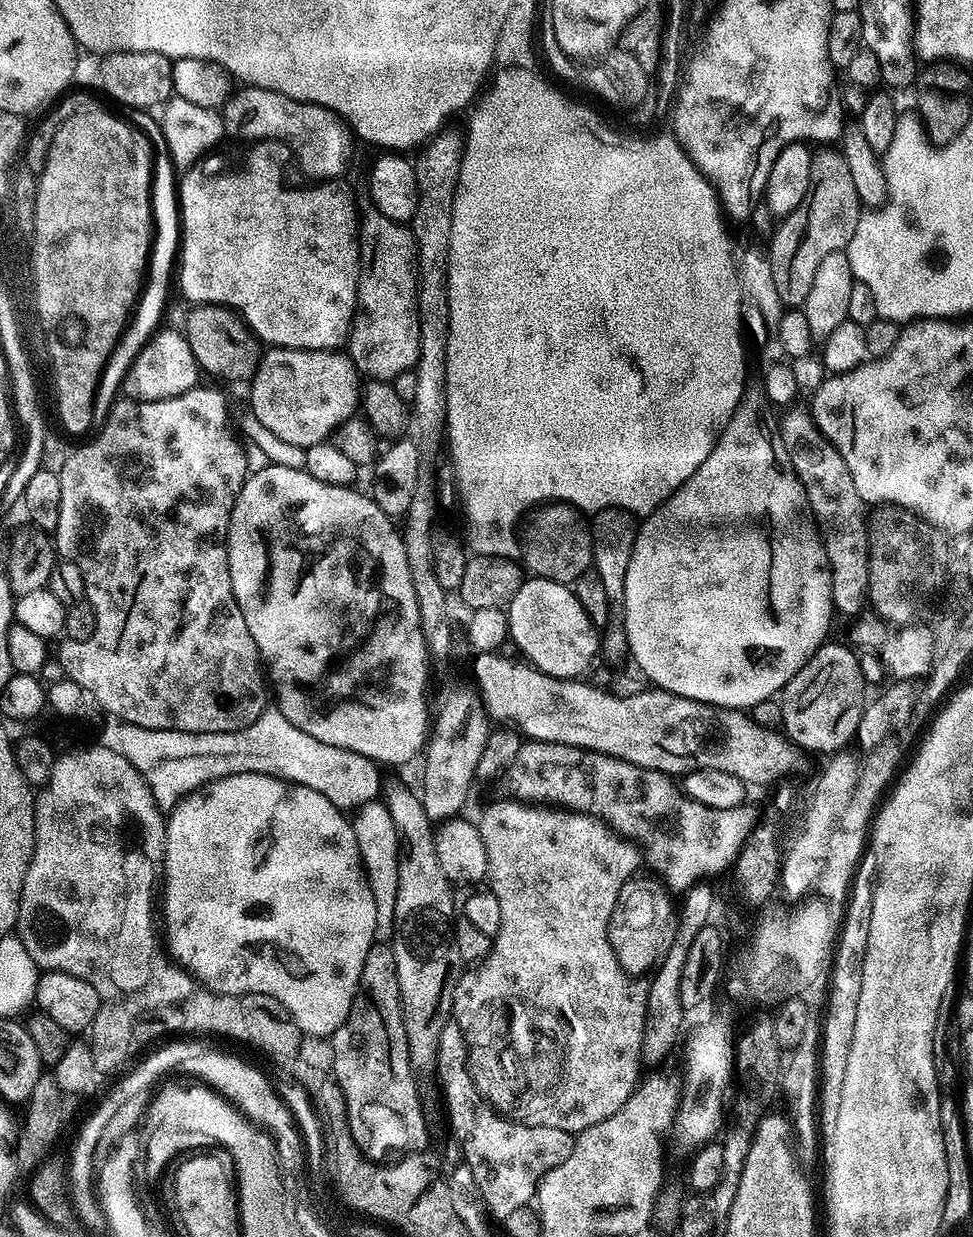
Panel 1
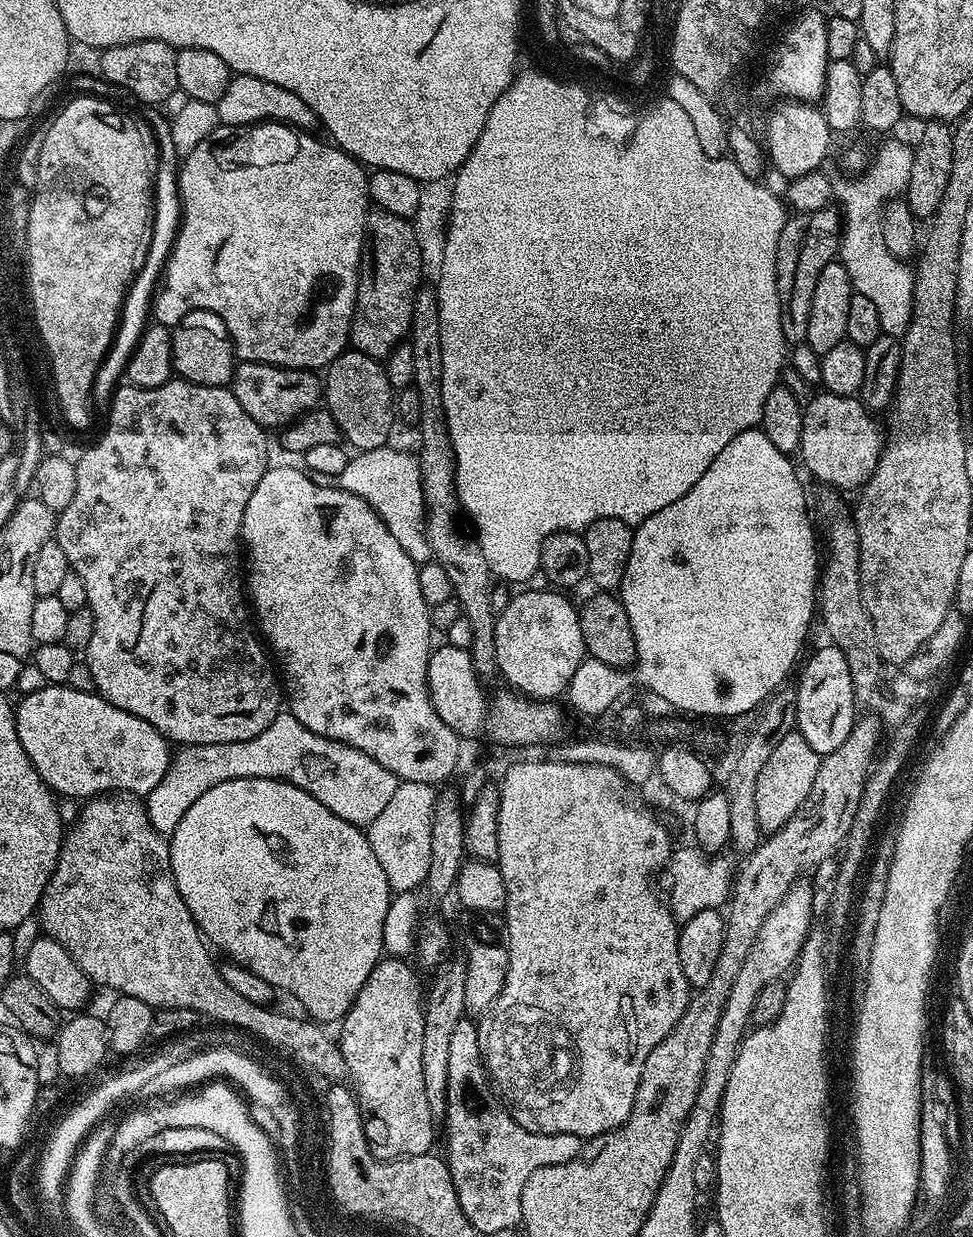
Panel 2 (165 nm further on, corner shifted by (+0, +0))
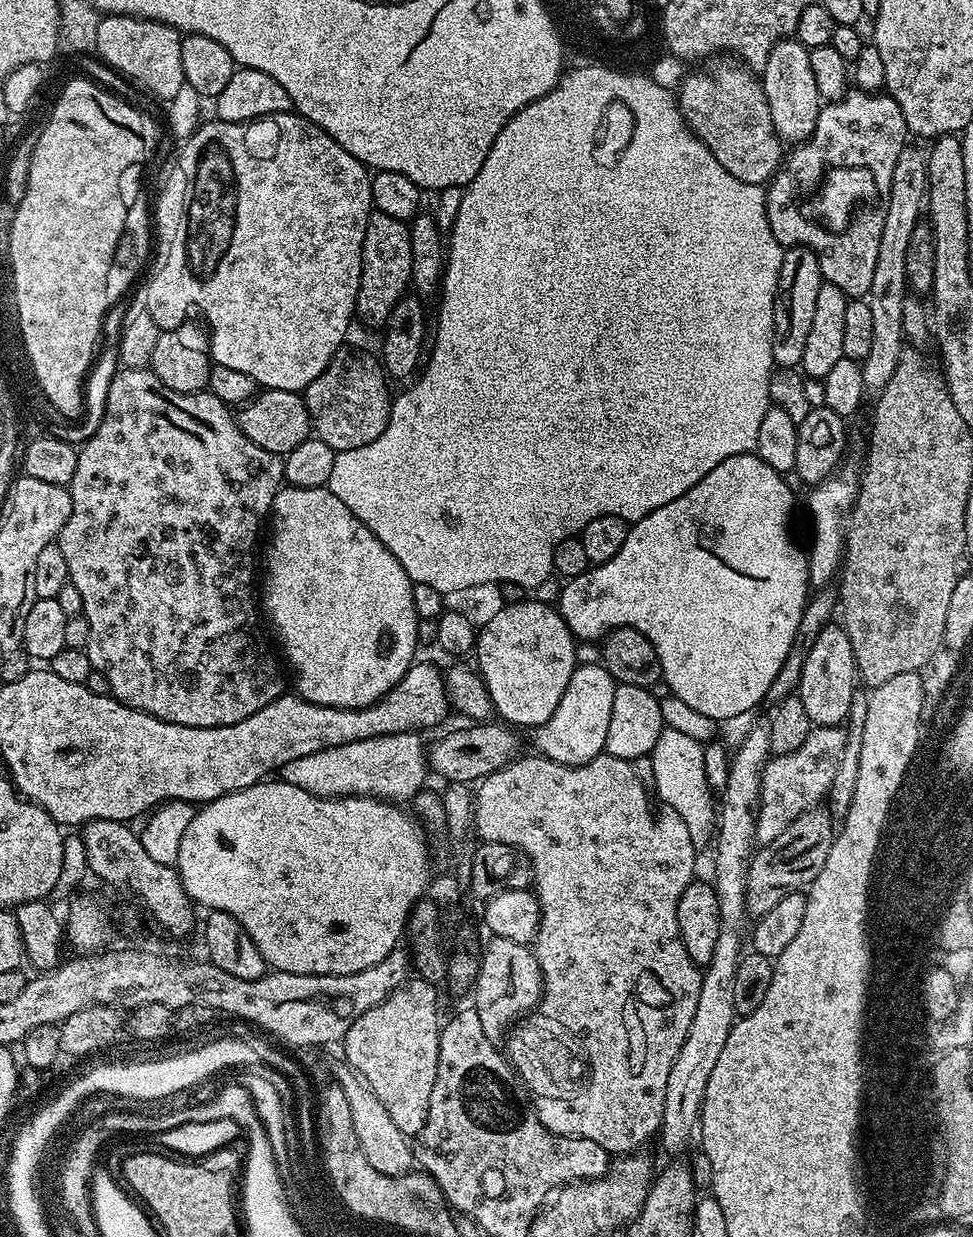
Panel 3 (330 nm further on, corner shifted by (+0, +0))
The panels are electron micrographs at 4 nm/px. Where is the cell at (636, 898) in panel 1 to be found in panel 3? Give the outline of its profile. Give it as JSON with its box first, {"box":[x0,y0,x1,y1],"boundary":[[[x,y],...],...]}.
{"box":[756,727,848,845],"boundary":[[[813,727],[802,746],[790,754],[772,756],[764,765],[760,775],[760,809],[756,819],[756,838],[761,845],[774,842],[790,822],[794,822],[811,808],[821,807],[825,803],[834,774],[838,774],[838,762],[844,753],[848,741],[847,731],[843,727]]]}

